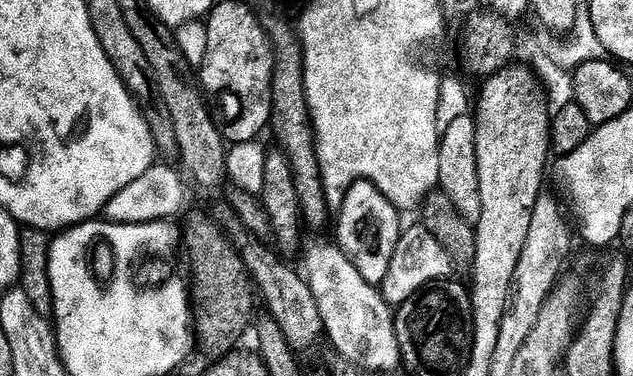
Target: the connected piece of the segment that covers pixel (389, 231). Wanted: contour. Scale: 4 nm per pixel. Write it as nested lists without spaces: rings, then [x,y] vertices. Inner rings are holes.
[[[358,181],[344,196],[344,207],[338,212],[340,223],[336,226],[338,245],[347,251],[348,258],[363,278],[374,287],[379,287],[390,272],[394,252],[400,243],[402,225],[401,211],[384,198],[383,192],[372,182]]]

